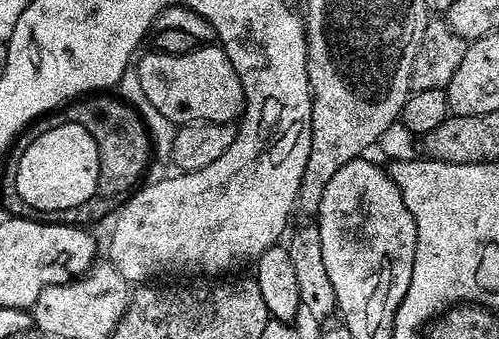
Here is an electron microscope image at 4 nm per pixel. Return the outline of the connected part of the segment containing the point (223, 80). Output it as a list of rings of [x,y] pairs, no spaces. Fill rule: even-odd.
[[[207,43],[188,53],[150,52],[138,58],[137,70],[146,98],[166,119],[179,125],[190,121],[231,123],[242,114],[245,102],[241,79],[218,44]]]

